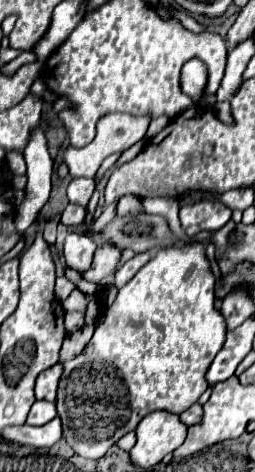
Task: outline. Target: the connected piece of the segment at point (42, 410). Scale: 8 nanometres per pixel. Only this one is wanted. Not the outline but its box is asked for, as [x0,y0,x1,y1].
[27,402,57,426]

